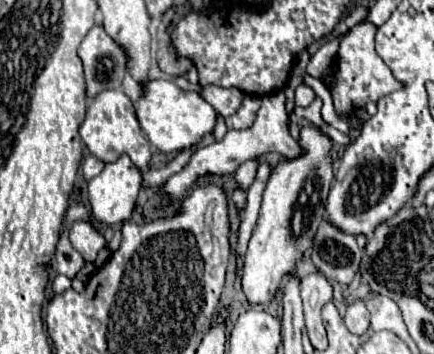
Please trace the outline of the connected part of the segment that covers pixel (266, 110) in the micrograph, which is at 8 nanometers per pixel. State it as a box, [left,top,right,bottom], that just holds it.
[158,90,302,204]

